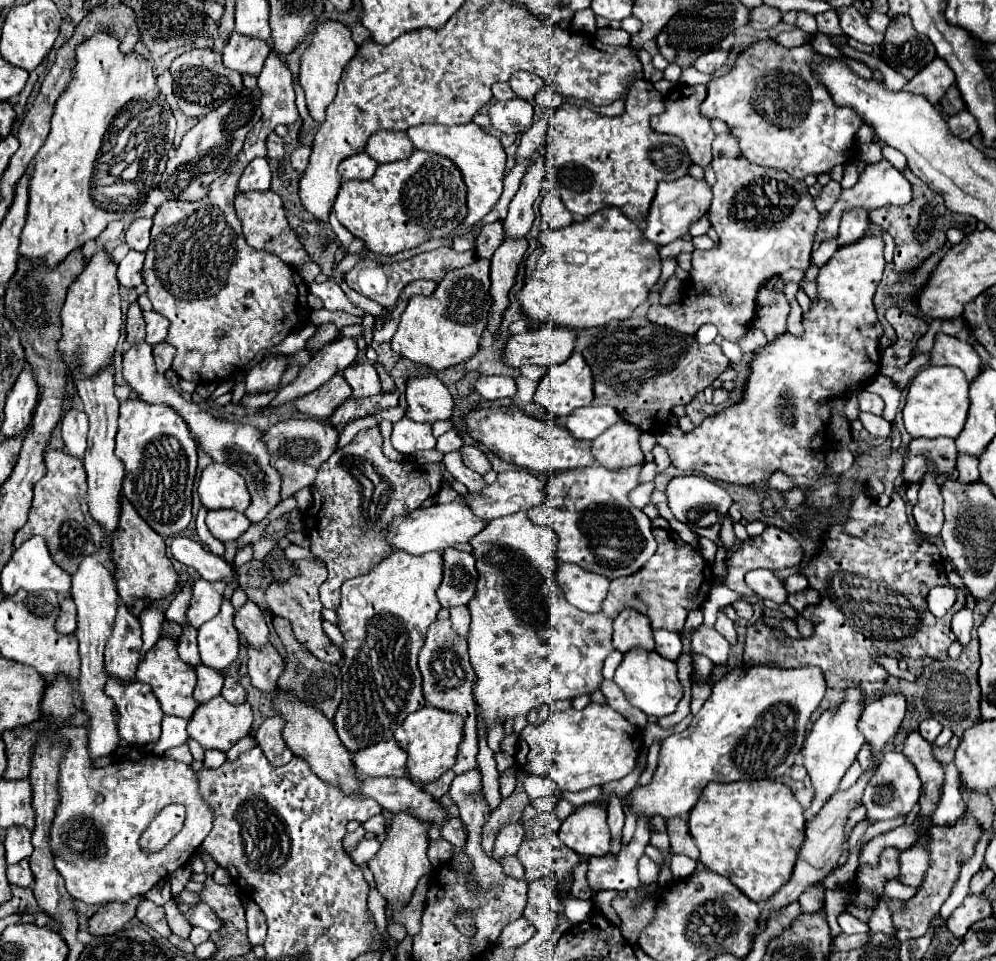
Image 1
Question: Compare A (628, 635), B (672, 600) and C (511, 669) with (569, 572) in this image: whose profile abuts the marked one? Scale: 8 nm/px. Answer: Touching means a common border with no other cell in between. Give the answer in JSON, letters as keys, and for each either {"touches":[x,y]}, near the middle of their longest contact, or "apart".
{"A":"apart","B":{"touches":[606,595]},"C":{"touches":[570,603]}}

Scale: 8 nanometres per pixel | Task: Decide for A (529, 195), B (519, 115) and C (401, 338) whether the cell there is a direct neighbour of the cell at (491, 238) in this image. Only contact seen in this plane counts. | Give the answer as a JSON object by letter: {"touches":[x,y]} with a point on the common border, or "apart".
{"A":{"touches":[502,230]},"B":"apart","C":{"touches":[482,257]}}

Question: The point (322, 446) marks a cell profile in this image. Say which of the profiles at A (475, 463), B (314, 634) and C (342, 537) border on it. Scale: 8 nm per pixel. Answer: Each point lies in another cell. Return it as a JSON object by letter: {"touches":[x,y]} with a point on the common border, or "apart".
{"A":"apart","B":"apart","C":{"touches":[322,464]}}

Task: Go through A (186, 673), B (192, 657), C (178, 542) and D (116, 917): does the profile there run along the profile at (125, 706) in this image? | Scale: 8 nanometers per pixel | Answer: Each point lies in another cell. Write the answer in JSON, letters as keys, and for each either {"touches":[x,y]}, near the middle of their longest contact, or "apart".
{"A":{"touches":[152,693]},"B":"apart","C":"apart","D":"apart"}

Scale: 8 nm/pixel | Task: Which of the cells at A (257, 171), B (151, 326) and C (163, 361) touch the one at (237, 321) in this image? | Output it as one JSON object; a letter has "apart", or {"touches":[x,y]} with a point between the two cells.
{"A":{"touches":[244,168]},"B":{"touches":[166,319]},"C":{"touches":[174,352]}}

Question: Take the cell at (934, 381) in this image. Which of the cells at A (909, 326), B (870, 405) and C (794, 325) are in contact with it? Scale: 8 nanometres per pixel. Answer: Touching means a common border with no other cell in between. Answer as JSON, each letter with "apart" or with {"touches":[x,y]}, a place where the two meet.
{"A":"apart","B":"apart","C":"apart"}

